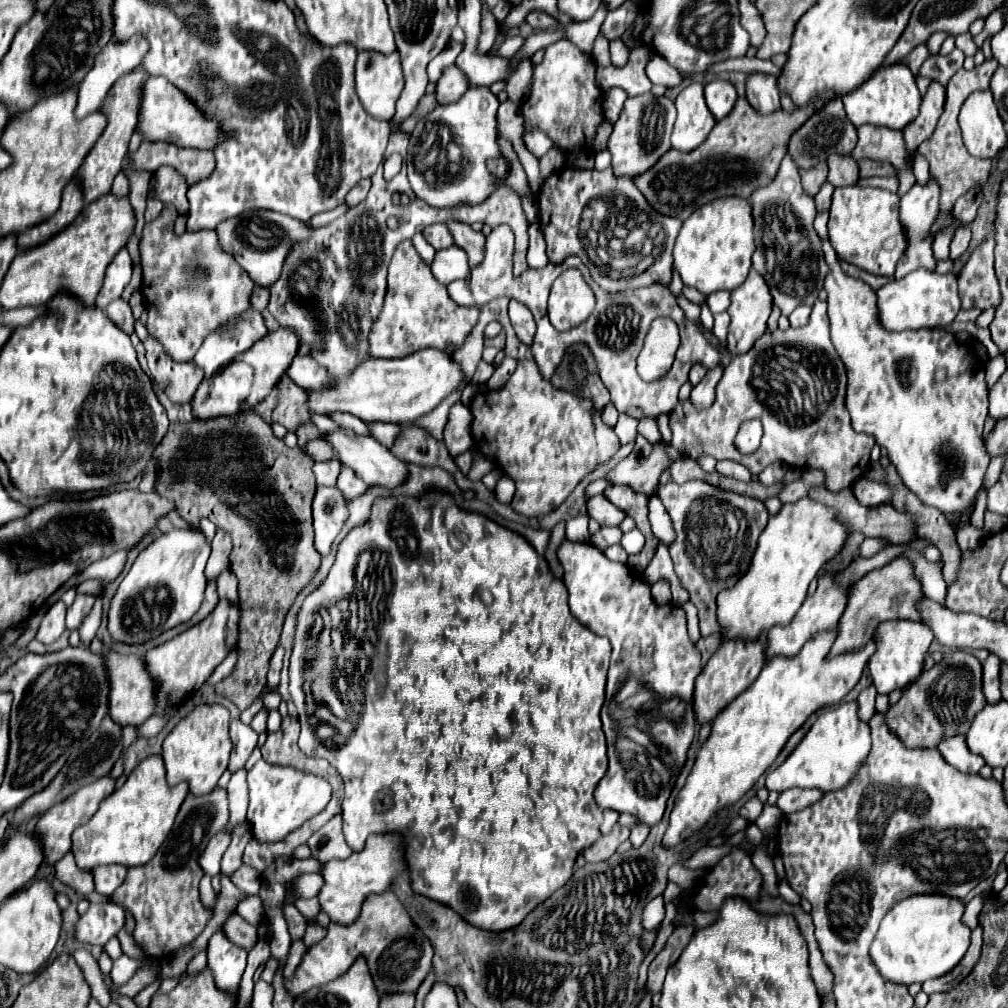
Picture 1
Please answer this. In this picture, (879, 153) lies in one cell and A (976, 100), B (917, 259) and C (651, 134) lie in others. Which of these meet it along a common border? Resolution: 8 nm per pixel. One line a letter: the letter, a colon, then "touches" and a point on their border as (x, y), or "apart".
A: apart
B: touches (908, 190)
C: apart

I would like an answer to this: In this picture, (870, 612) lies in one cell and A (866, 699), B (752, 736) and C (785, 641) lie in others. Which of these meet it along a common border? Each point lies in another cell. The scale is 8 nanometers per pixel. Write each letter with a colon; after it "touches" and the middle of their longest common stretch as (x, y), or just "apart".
A: apart
B: touches (842, 653)
C: touches (844, 607)

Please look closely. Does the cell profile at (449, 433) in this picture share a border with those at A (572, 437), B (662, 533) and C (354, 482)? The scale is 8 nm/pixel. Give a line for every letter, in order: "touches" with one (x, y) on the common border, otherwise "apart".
A: touches (470, 426)
B: apart
C: apart

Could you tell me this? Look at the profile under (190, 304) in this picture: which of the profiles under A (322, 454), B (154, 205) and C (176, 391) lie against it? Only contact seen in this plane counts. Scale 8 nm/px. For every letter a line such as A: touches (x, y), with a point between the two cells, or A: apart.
A: apart
B: touches (158, 214)
C: touches (166, 352)

